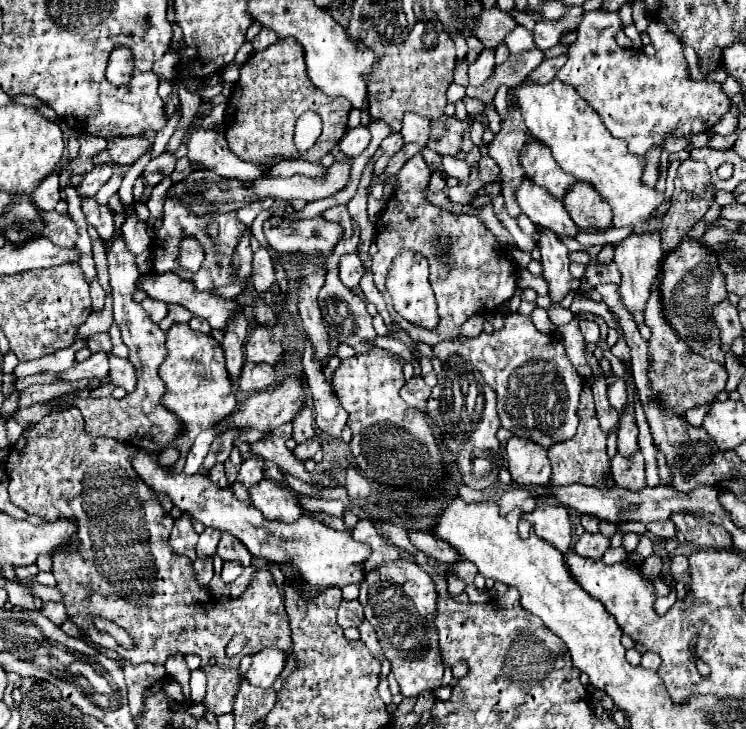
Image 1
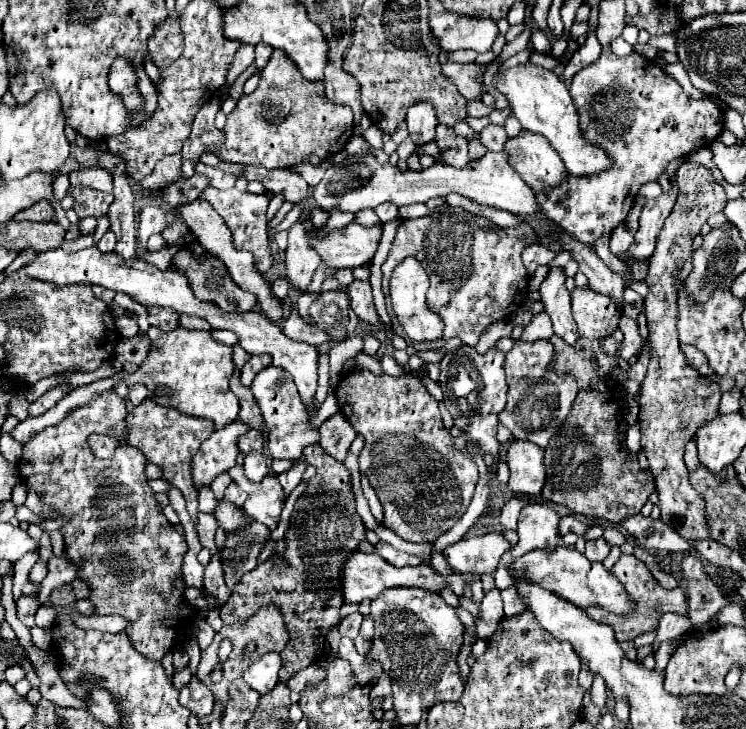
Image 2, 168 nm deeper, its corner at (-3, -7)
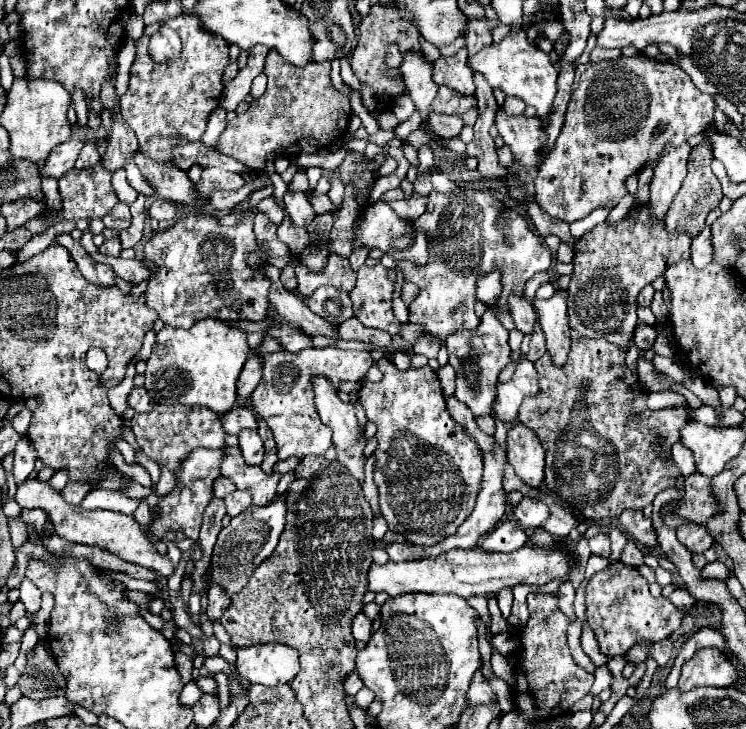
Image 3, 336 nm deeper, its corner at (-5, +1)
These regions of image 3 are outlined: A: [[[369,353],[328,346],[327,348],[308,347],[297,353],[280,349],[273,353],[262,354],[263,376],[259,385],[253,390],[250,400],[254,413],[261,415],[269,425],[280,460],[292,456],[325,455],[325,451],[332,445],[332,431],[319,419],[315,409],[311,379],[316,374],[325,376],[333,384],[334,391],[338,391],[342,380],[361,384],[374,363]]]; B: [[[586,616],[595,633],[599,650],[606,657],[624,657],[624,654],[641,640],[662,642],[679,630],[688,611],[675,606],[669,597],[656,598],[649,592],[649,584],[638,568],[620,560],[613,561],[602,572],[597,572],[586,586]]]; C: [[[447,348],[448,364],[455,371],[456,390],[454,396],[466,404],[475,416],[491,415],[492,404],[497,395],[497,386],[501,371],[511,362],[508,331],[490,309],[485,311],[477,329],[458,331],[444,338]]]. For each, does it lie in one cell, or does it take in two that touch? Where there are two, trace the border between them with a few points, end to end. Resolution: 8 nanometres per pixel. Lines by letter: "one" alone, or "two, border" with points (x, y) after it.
A: one
B: one
C: one

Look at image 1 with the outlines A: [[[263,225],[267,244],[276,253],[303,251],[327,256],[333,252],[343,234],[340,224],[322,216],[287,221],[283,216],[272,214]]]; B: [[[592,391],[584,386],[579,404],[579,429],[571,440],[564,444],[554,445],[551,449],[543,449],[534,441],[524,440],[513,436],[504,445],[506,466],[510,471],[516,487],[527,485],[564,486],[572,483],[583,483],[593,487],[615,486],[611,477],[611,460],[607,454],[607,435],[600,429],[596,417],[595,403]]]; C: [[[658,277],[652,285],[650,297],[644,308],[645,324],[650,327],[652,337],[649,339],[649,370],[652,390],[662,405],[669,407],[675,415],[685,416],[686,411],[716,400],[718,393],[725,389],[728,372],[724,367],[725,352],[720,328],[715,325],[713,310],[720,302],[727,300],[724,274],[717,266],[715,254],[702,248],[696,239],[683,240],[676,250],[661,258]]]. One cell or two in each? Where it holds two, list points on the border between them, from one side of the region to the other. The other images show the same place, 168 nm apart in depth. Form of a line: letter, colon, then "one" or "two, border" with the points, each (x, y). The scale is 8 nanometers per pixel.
A: one
B: two, border (548, 450), (547, 456), (551, 470), (550, 483)
C: two, border (658, 276), (658, 294), (662, 314), (667, 324), (692, 351), (719, 362), (723, 366)

